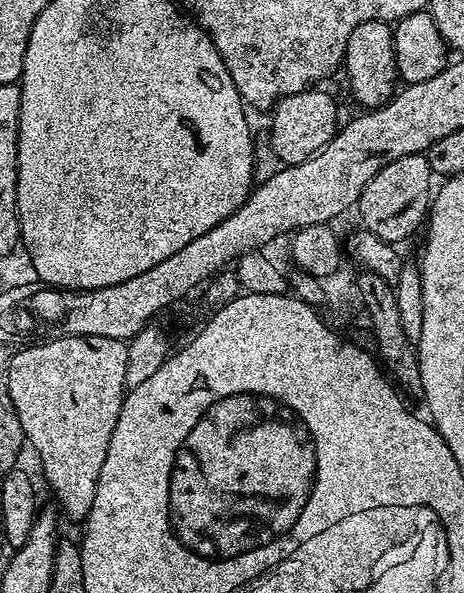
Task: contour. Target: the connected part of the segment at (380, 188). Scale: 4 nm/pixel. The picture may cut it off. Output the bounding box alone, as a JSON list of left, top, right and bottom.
[355,154,431,244]

